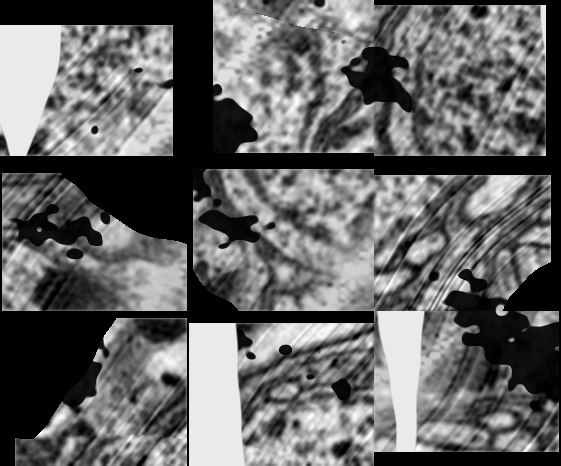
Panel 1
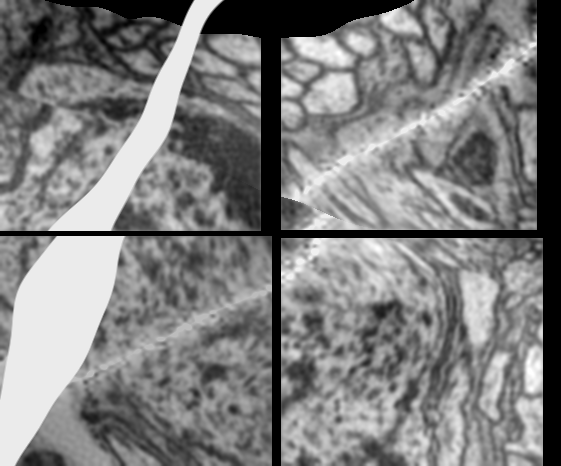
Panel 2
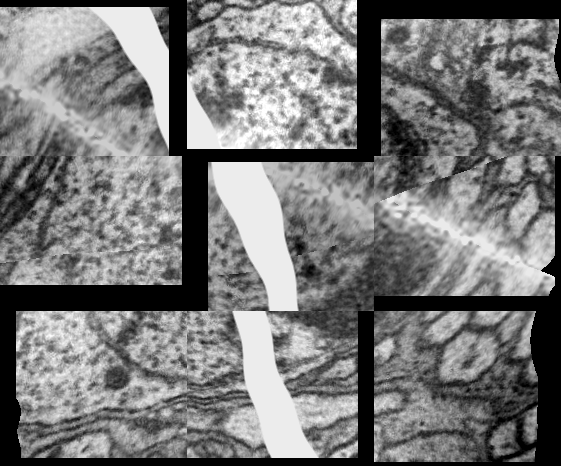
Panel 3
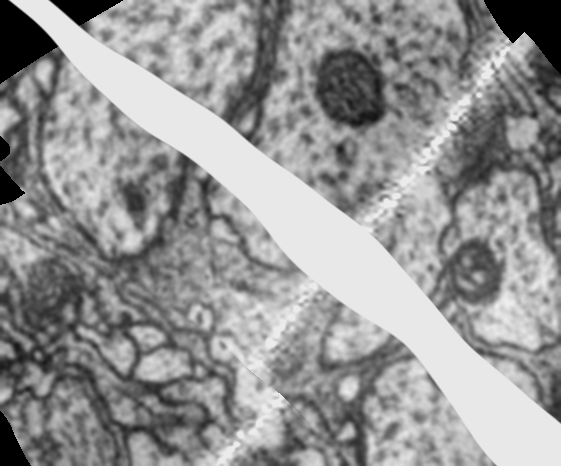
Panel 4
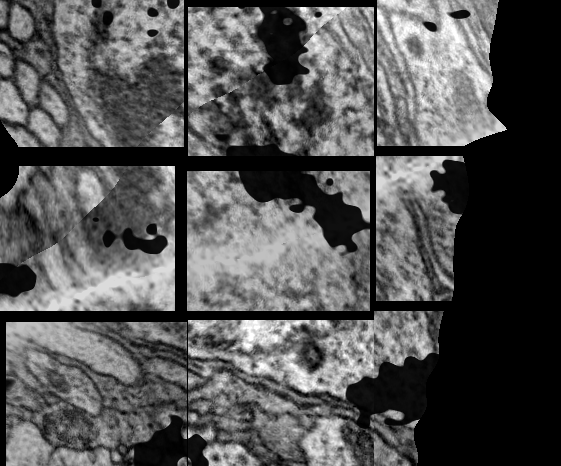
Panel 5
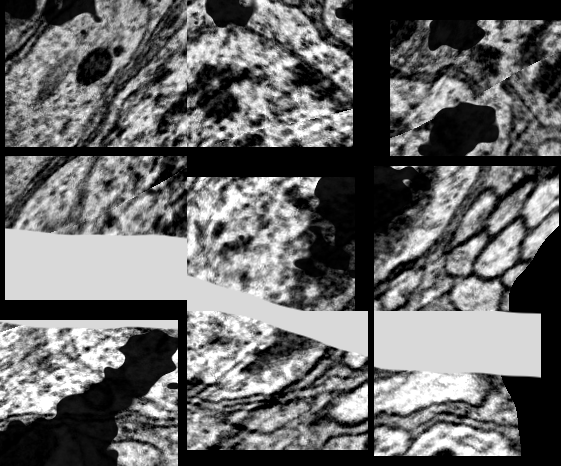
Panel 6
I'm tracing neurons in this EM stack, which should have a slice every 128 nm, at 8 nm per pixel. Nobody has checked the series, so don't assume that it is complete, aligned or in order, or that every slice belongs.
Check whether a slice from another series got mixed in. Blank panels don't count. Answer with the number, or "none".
4

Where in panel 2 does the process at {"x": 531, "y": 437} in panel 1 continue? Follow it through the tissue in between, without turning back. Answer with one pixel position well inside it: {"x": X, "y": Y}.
{"x": 290, "y": 113}

